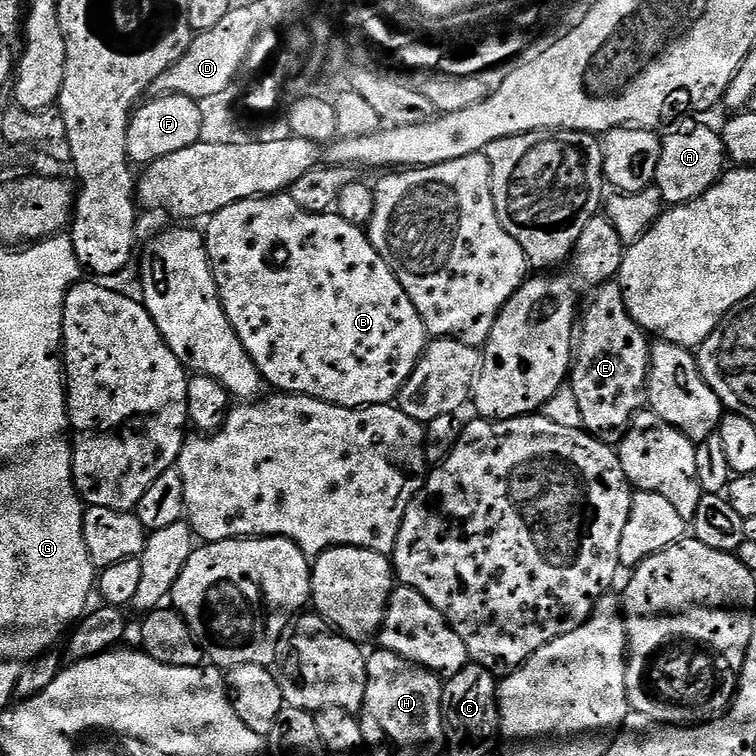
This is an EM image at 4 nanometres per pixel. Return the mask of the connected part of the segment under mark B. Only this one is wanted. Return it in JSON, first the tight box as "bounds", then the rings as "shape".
{"bounds":[207,194,430,408],"shape":[[[288,194],[239,200],[215,212],[207,224],[208,260],[212,263],[212,277],[220,291],[220,301],[230,318],[230,326],[234,326],[254,366],[258,366],[260,375],[269,385],[273,384],[276,387],[273,389],[284,394],[313,396],[343,408],[365,408],[367,404],[392,404],[399,397],[402,386],[408,381],[410,374],[414,374],[414,366],[418,366],[430,337],[422,318],[418,318],[414,302],[410,302],[410,294],[402,290],[402,282],[398,282],[394,270],[390,270],[390,266],[381,258],[378,250],[374,250],[364,228],[354,226],[335,214],[308,212],[300,208]]]}

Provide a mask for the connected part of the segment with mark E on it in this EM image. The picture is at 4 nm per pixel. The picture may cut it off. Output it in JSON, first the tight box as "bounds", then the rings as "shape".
{"bounds":[570,282,651,445],"shape":[[[609,282],[595,289],[578,316],[578,339],[570,373],[570,387],[578,398],[583,429],[595,440],[619,445],[636,413],[647,405],[651,353],[649,333],[630,318],[619,283]]]}

